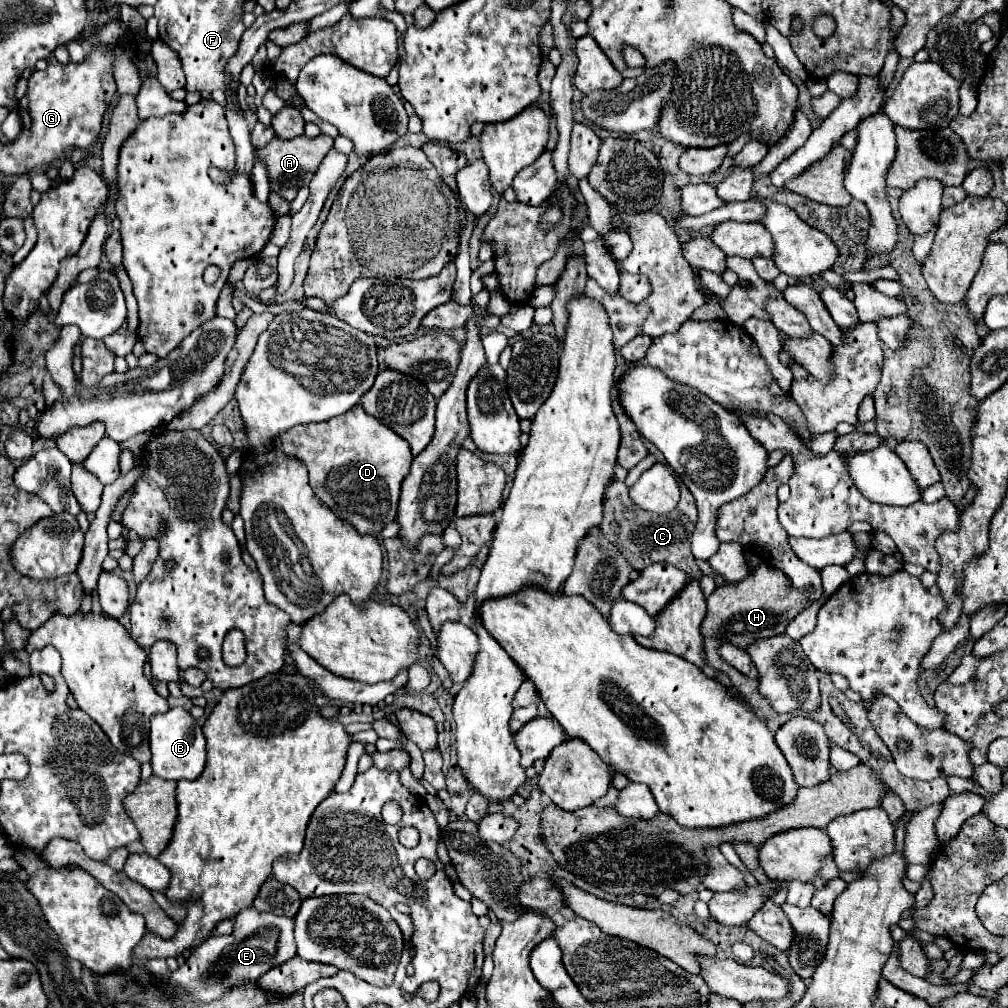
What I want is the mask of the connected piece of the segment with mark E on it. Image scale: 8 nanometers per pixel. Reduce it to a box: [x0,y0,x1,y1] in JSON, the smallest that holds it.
[171,908,295,1002]

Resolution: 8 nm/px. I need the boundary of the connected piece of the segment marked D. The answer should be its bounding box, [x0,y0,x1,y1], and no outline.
[275,404,413,536]

